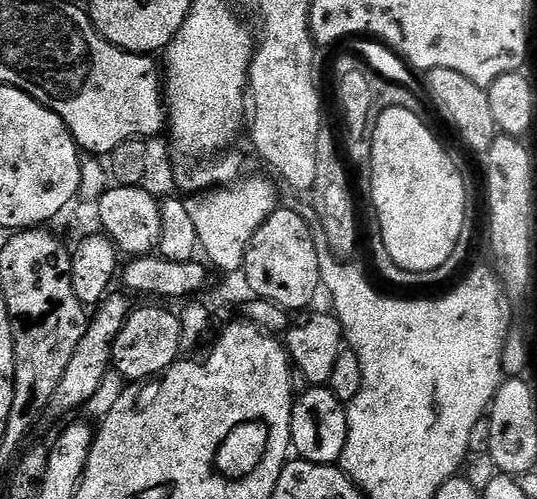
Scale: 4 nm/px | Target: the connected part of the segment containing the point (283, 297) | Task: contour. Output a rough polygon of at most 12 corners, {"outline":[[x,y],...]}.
{"outline":[[278,207],[245,252],[254,298],[305,309],[322,258],[296,209]]}

